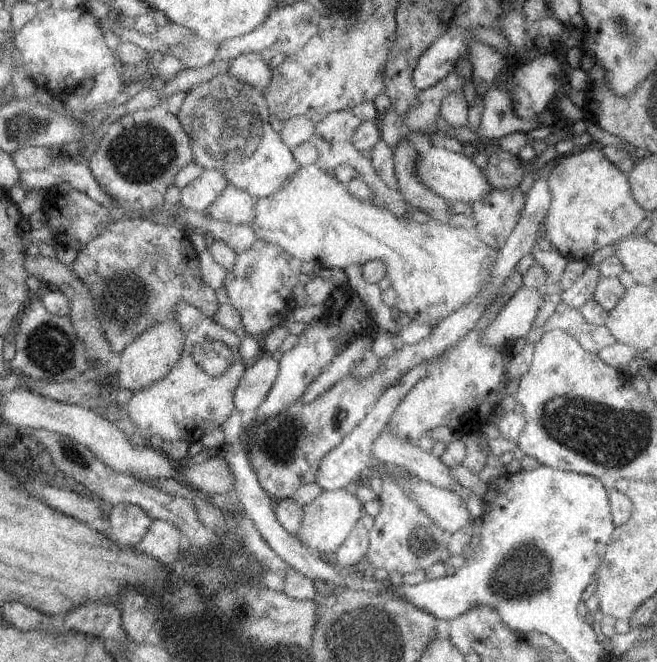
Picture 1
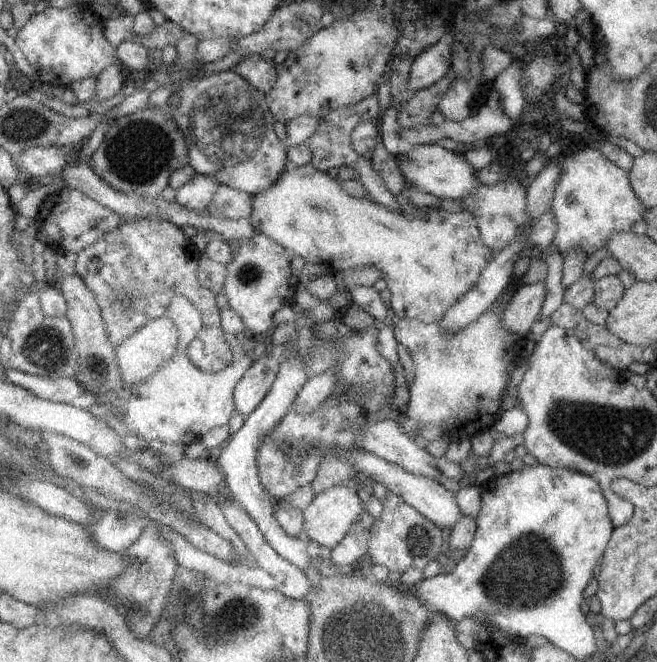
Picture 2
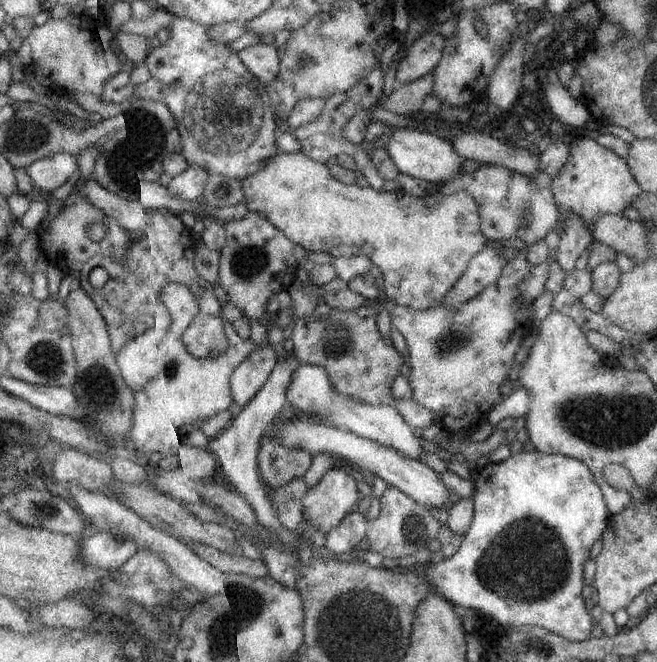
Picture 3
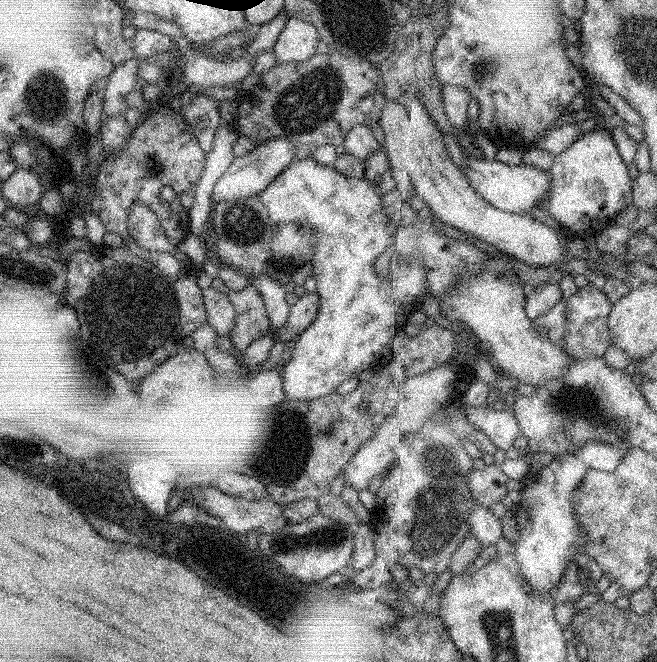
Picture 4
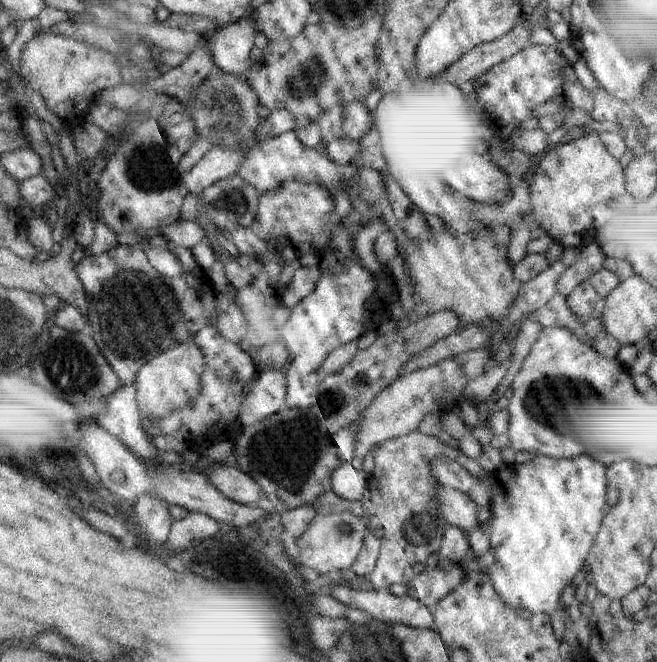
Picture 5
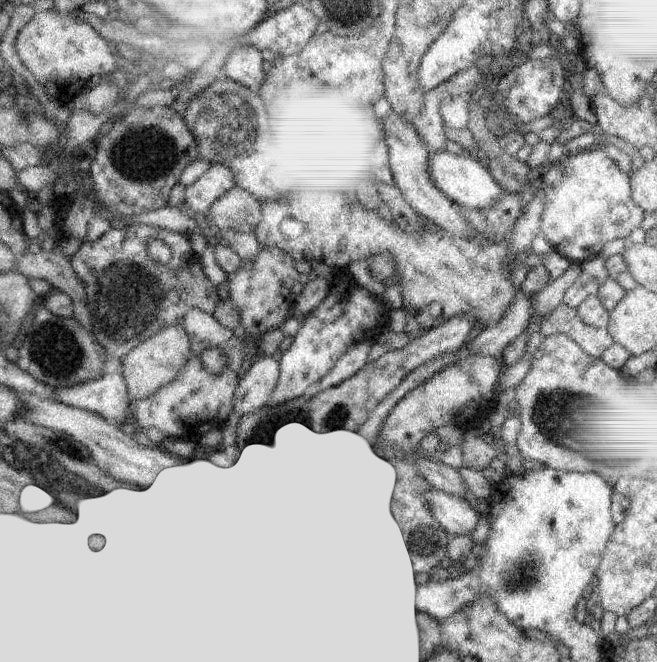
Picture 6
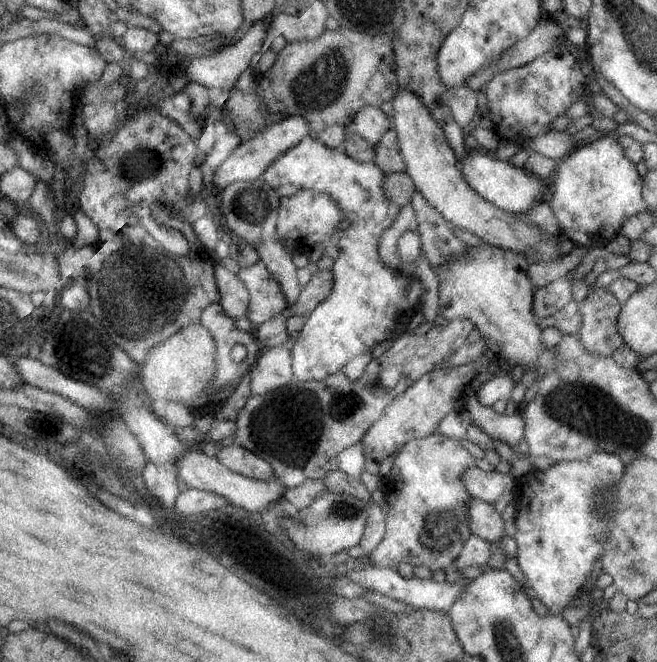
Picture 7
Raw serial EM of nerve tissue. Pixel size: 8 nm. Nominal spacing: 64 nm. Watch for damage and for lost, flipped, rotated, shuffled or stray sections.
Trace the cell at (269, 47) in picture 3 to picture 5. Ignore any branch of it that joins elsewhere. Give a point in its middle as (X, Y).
(232, 46)

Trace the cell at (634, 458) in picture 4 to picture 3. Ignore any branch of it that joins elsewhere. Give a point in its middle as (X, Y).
(634, 552)

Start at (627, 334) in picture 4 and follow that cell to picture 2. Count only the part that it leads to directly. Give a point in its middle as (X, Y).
(647, 309)

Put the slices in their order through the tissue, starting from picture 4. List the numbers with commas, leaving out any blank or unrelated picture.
4, 7, 5, 6, 1, 2, 3

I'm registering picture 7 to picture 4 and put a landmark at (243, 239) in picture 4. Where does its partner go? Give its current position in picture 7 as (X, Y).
(254, 218)

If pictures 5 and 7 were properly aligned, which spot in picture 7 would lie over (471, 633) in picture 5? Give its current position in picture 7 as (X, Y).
(488, 637)

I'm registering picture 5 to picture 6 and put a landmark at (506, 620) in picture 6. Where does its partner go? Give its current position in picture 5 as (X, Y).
(499, 607)

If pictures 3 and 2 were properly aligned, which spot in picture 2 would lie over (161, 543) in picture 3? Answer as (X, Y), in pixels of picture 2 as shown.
(158, 531)

